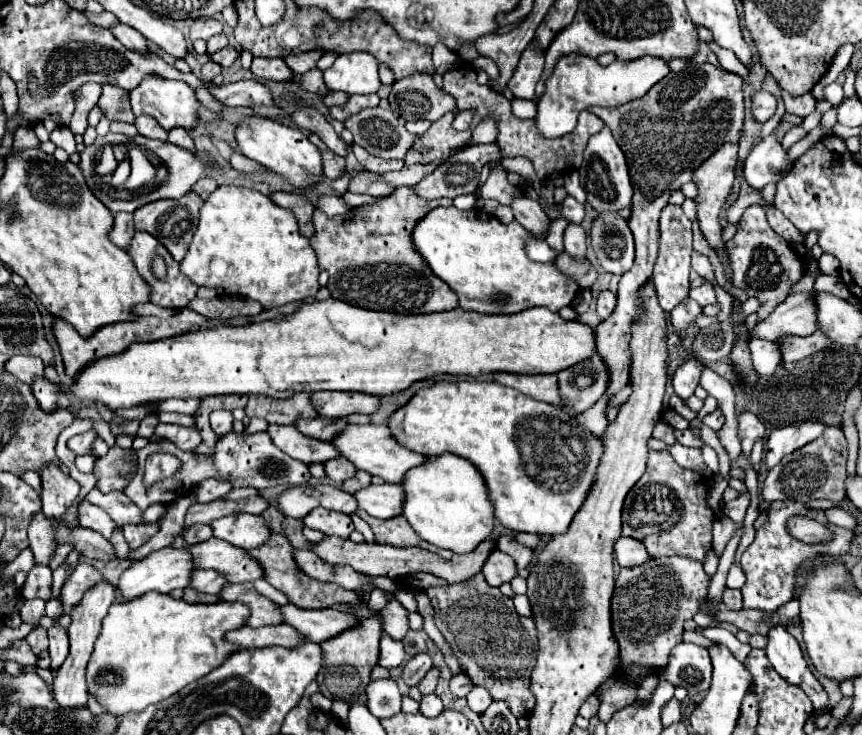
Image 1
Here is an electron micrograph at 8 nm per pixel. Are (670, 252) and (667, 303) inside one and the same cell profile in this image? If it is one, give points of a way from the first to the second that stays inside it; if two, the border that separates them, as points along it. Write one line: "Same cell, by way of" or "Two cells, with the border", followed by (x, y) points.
Same cell, by way of (667, 278)

